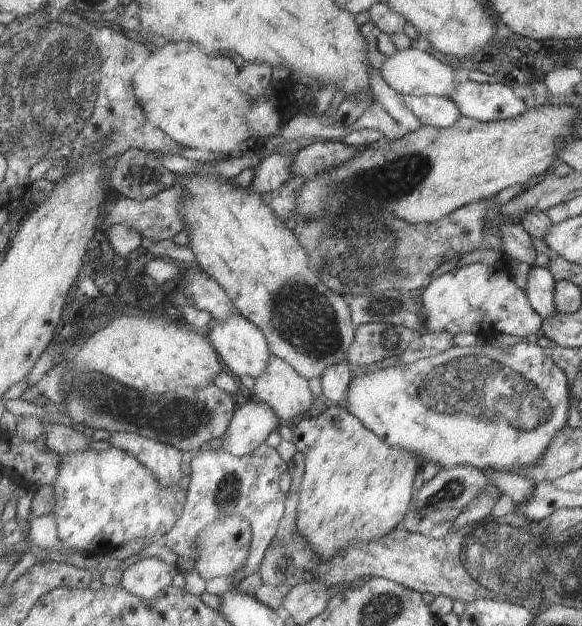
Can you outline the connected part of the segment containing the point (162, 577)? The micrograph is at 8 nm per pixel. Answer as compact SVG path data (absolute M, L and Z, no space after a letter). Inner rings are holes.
M156 557L145 558L130 565L123 572L121 584L128 593L152 599L172 586L172 580L178 573L174 564L168 564Z

